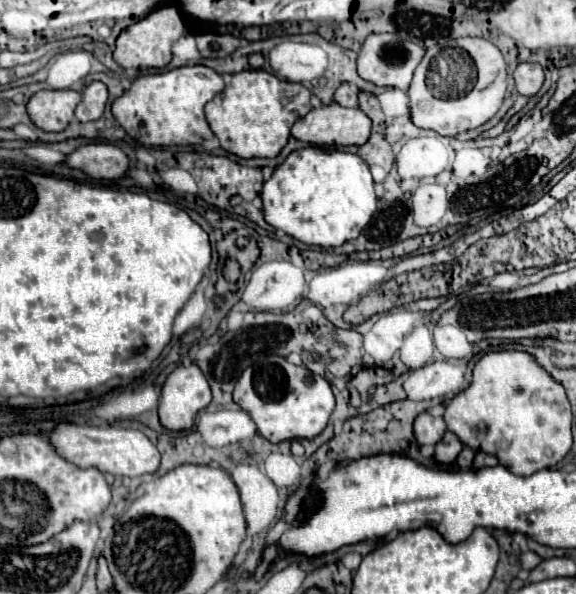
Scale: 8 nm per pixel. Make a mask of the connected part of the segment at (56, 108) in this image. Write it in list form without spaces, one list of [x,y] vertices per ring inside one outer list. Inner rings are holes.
[[[43,89],[29,99],[27,113],[35,127],[43,131],[63,131],[73,119],[73,111],[79,101],[81,95],[77,91]]]

